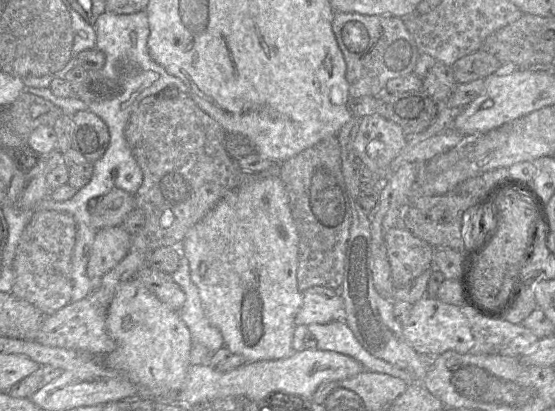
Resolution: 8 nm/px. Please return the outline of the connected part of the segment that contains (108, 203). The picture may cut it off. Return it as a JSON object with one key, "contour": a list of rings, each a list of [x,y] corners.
{"contour":[[[113,188],[107,194],[98,197],[96,205],[89,208],[90,223],[96,230],[121,226],[135,206],[133,194],[123,189]]]}

